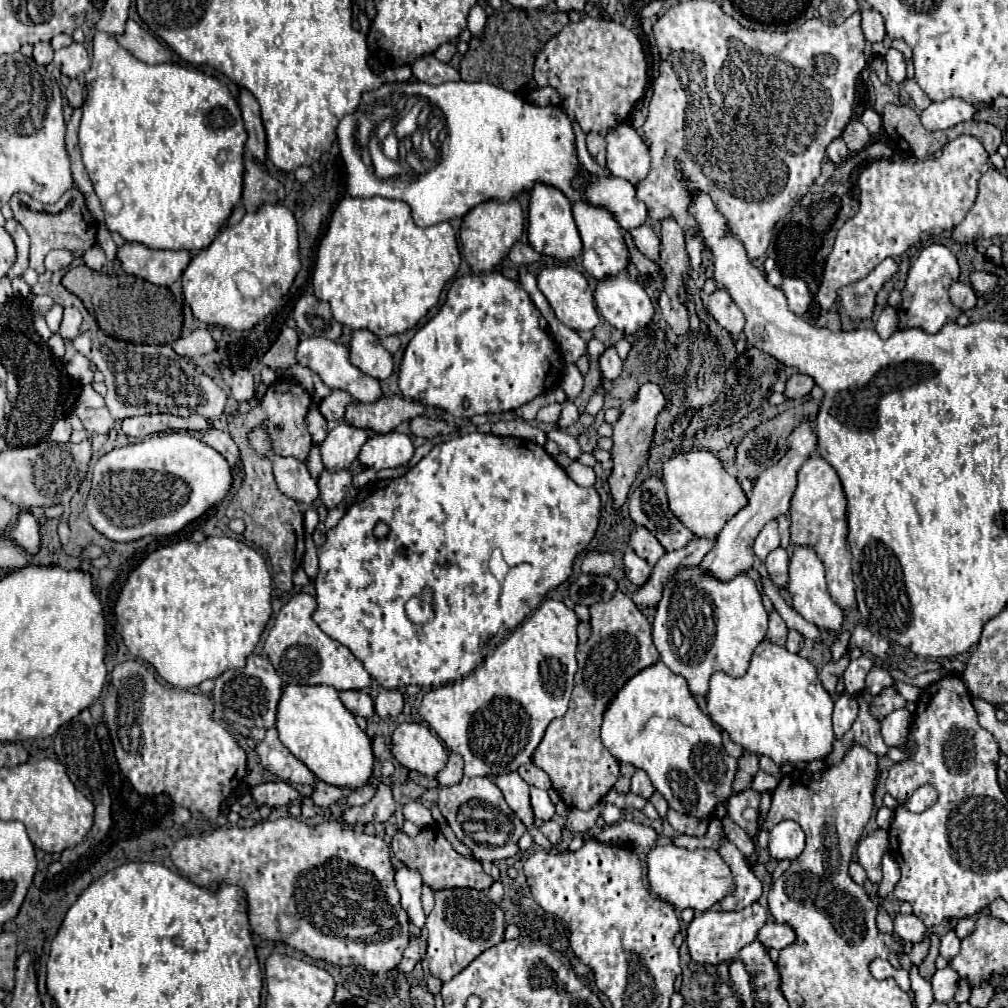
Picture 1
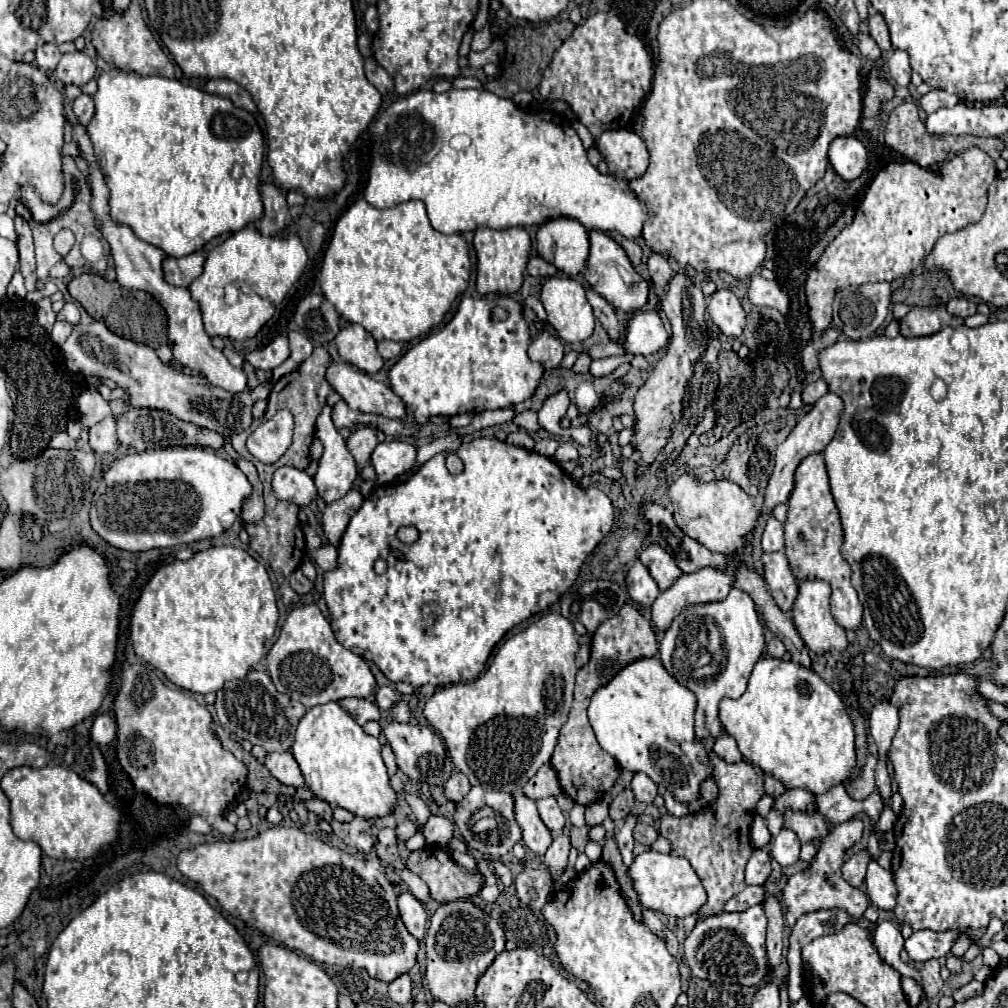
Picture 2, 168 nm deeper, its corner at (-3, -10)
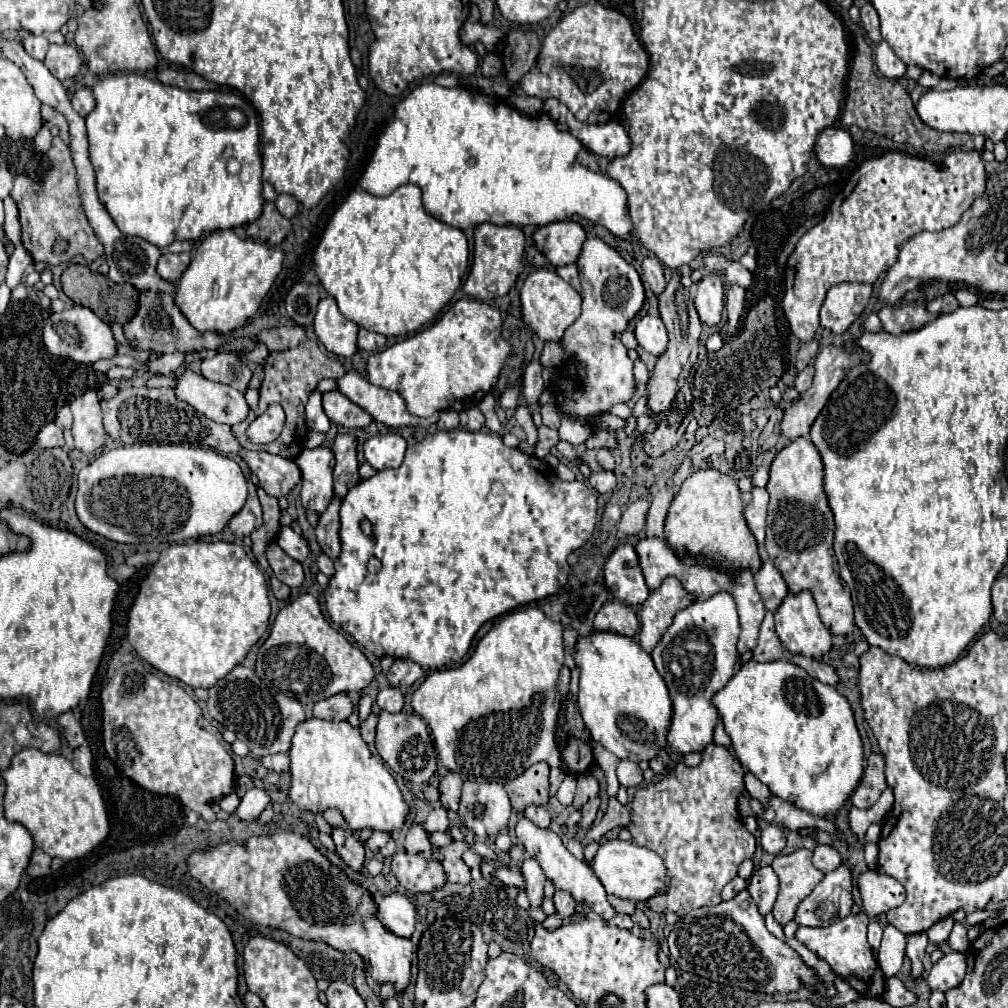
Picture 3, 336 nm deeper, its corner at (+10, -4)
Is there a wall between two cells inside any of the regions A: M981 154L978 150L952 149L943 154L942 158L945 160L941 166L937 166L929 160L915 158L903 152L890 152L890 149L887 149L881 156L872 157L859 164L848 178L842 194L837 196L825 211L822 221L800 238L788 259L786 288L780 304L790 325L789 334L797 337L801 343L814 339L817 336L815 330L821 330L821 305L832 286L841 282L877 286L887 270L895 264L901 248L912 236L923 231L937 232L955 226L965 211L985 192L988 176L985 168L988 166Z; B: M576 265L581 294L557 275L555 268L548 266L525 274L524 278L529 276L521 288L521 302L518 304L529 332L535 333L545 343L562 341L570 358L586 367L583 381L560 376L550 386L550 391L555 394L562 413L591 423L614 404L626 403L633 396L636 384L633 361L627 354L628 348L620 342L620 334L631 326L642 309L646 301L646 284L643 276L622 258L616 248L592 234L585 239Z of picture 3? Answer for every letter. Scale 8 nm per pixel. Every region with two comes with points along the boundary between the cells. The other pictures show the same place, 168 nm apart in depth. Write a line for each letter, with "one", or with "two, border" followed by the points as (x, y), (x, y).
A: one
B: two, border (581, 294), (581, 311), (566, 328), (561, 338), (562, 340)

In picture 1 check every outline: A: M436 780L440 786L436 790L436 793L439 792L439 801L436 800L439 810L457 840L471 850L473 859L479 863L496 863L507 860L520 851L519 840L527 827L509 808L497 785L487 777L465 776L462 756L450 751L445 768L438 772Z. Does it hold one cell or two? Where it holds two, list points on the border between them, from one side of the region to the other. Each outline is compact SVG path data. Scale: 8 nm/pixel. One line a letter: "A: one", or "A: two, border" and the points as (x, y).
A: two, border (463, 774), (462, 778), (455, 783), (440, 787)

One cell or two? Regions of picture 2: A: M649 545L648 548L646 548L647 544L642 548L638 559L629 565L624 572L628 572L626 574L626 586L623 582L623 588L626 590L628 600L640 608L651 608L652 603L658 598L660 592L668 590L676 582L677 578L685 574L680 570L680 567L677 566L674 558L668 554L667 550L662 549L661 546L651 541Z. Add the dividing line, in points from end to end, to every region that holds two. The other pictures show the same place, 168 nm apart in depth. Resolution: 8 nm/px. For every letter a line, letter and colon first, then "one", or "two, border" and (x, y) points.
A: two, border (638, 557), (647, 568), (660, 591)

